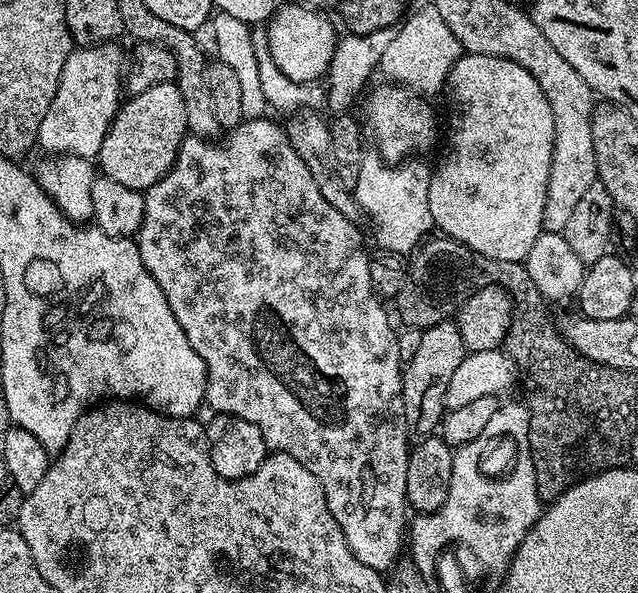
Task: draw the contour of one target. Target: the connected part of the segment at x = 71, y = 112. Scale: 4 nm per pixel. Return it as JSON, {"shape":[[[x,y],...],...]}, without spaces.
{"shape":[[[117,44],[91,45],[78,47],[70,52],[64,63],[64,71],[60,71],[60,83],[56,87],[56,95],[52,99],[52,107],[40,123],[37,148],[43,149],[46,155],[65,155],[68,157],[97,158],[100,143],[104,143],[104,135],[118,114],[120,102],[124,97],[124,61]]]}

